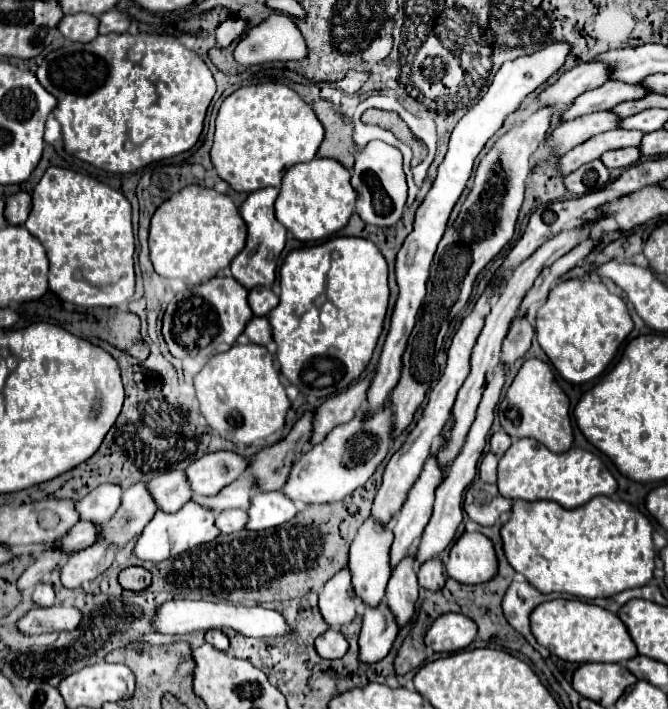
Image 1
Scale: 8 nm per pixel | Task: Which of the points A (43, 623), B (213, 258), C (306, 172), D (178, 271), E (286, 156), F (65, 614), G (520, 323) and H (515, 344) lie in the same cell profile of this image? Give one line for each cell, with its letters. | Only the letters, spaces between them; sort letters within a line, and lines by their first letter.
A F
B D
C
E
G H

